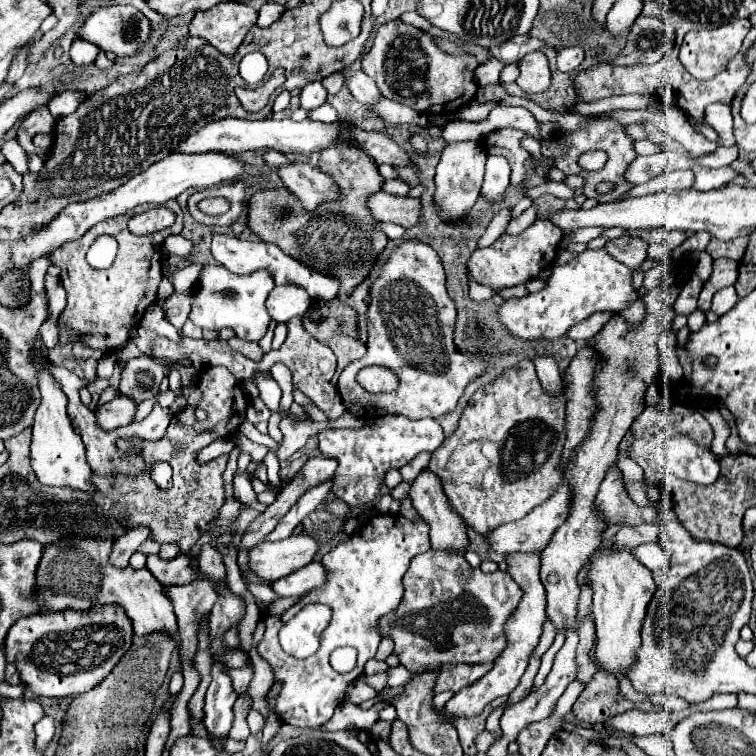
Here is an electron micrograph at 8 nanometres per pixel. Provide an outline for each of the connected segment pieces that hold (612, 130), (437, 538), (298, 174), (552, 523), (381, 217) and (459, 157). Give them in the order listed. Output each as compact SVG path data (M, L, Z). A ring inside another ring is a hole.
M592 117L592 119L586 121L584 127L576 129L576 131L558 131L558 139L568 145L566 153L554 161L554 167L556 167L558 171L562 171L564 175L576 175L576 173L578 173L578 169L580 169L580 167L578 167L578 157L580 157L582 153L592 151L592 149L602 149L602 151L606 151L608 163L604 165L604 169L598 171L598 173L586 173L586 177L584 177L582 193L584 193L588 199L596 199L598 203L610 203L610 201L620 199L622 195L626 195L626 193L634 187L634 185L628 183L626 177L624 177L628 165L630 165L630 163L636 159L636 155L638 155L636 149L634 149L634 139L632 139L630 135L626 135L626 125L620 125L620 123L612 121L610 117ZM602 181L614 183L614 185L616 185L614 191L608 193L608 195L598 195L598 193L596 193L596 185L602 183Z
M424 469L416 481L412 483L410 487L410 499L412 499L412 505L414 509L426 519L426 523L430 525L430 543L432 543L432 549L436 551L454 551L454 553L466 553L470 541L468 541L468 535L466 535L466 521L452 509L450 501L446 501L448 497L444 495L444 489L440 485L440 479L430 473L428 469Z
M294 161L288 165L280 165L278 175L308 211L316 209L322 201L338 197L332 177L322 173L318 167L312 167L310 163Z
M562 483L542 505L538 505L536 509L532 509L532 513L528 513L526 517L514 521L514 523L506 523L506 525L500 525L498 529L494 529L492 533L488 533L486 541L490 543L490 547L498 553L504 553L504 555L510 555L514 551L542 551L554 531L568 519L568 513L570 513L570 501L572 501L572 487Z
M378 191L368 199L368 207L378 221L396 223L406 229L420 223L420 213L422 213L420 199L394 197L384 191Z
M458 141L458 143L446 145L440 157L440 163L436 167L436 195L434 195L436 205L440 207L442 219L456 221L474 207L480 195L486 157L488 153L480 141Z

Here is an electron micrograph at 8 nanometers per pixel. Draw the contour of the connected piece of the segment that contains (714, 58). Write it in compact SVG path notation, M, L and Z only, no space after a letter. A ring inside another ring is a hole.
M743 19L743 21L732 21L732 23L726 23L718 29L712 29L712 31L690 31L686 33L684 37L684 43L680 47L680 61L682 65L688 69L688 73L692 73L696 79L712 79L716 77L720 71L726 69L728 61L732 61L732 57L736 57L740 53L740 47L742 47L742 41L746 37L747 32L751 28L749 19Z

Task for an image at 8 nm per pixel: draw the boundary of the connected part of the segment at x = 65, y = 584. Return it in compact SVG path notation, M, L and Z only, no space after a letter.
M70 539L70 541L62 541L60 545L48 545L44 547L44 557L38 565L38 603L42 611L62 611L62 609L90 609L96 603L118 603L126 609L128 617L134 623L134 633L140 637L152 635L152 633L164 633L172 639L176 639L176 643L180 643L178 639L178 625L176 625L176 615L172 609L172 601L166 597L164 593L164 585L160 585L160 581L156 581L156 577L152 577L152 573L148 569L132 569L132 567L124 567L124 569L116 569L108 563L108 555L112 549L112 541L96 541L96 539Z

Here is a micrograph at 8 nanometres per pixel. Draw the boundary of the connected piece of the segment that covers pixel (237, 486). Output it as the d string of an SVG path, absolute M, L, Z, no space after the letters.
M239 473L234 474L233 493L236 499L241 503L249 505L251 508L258 509L260 513L268 507L257 501L257 494L253 490L250 480L245 475Z

